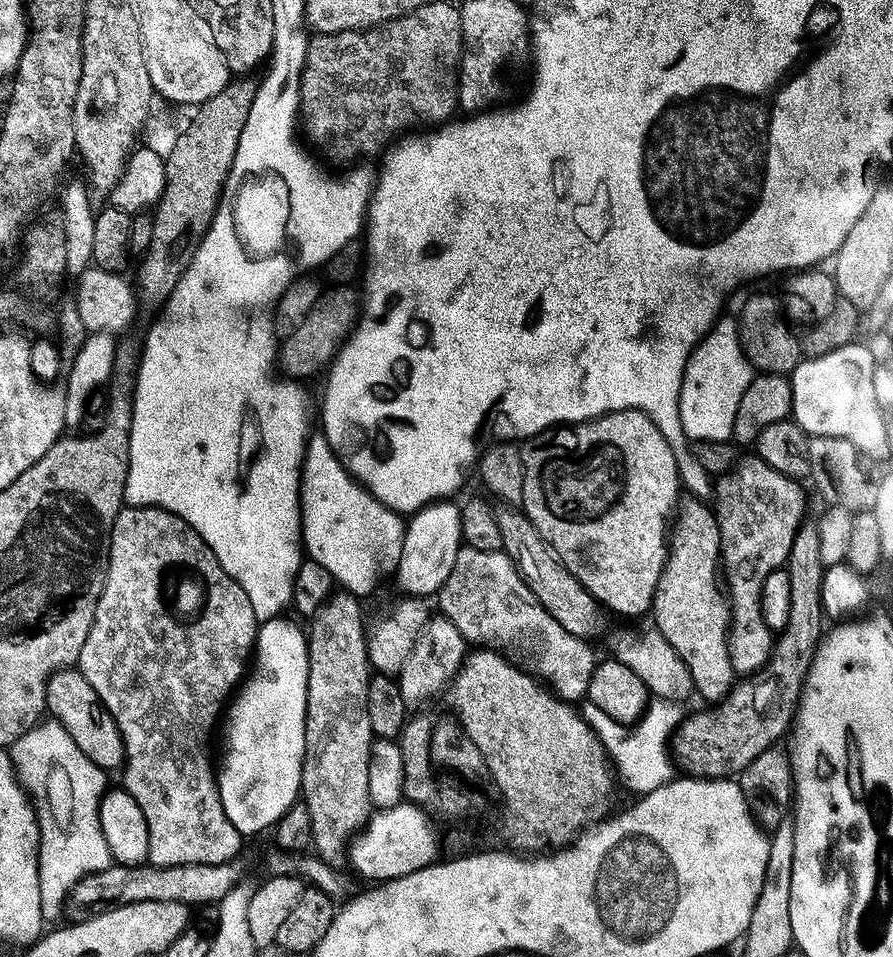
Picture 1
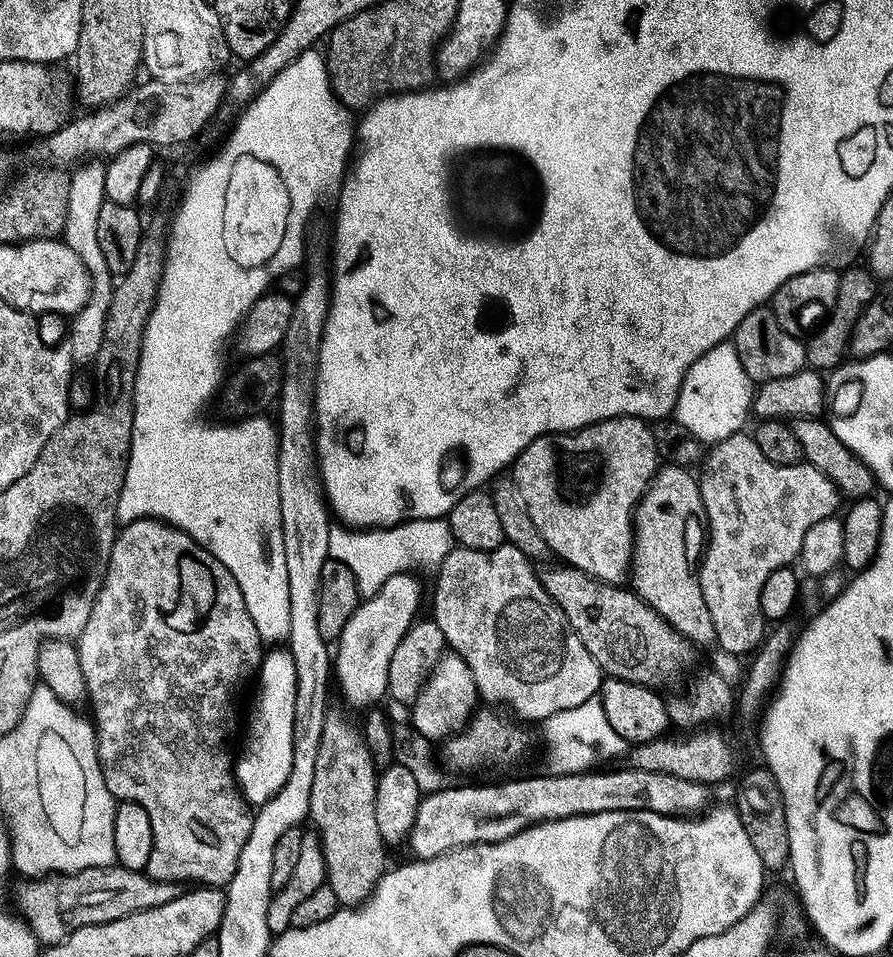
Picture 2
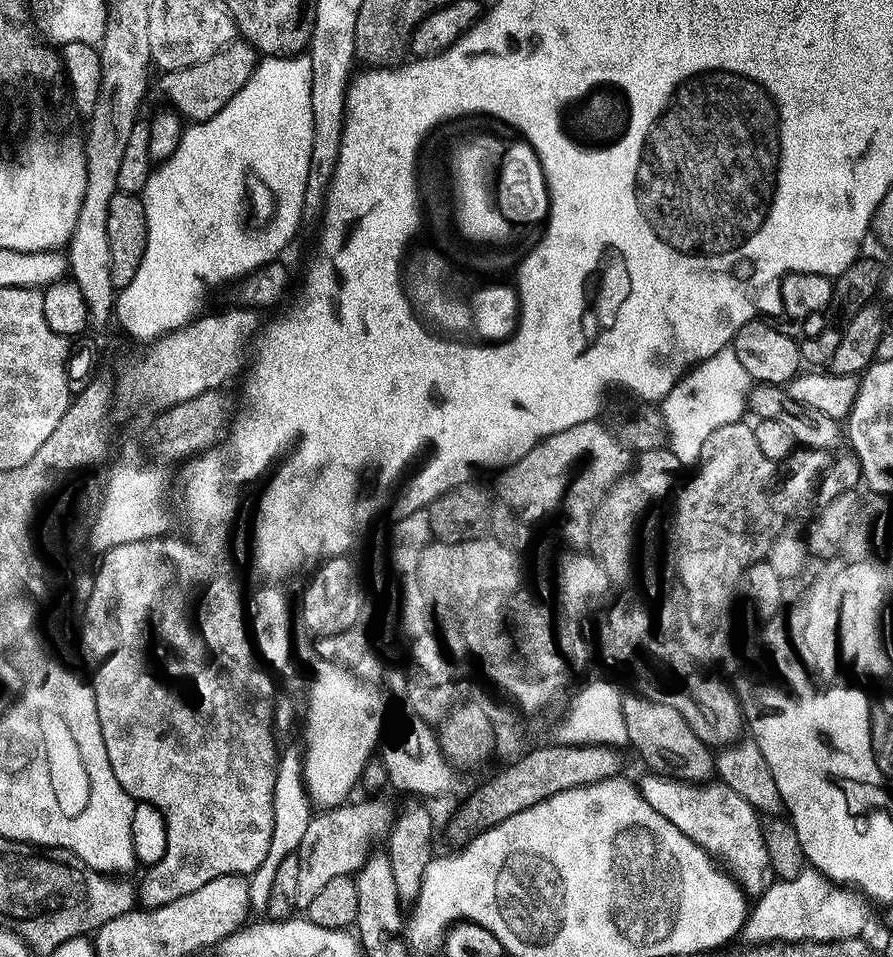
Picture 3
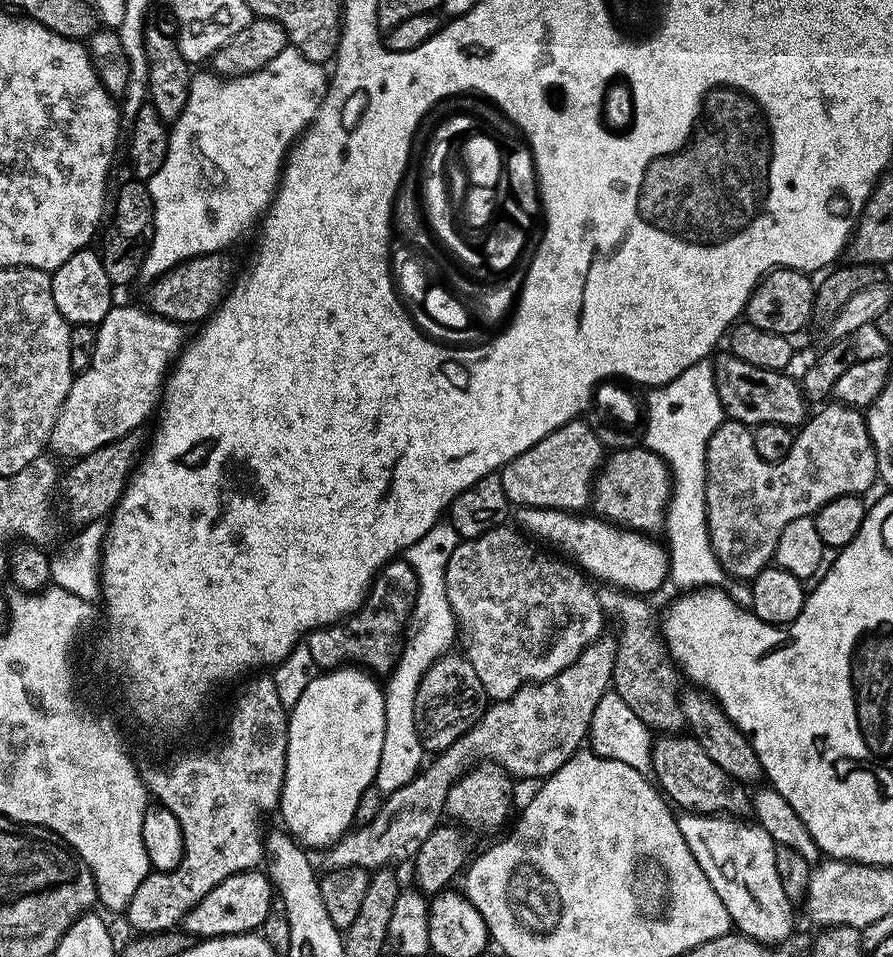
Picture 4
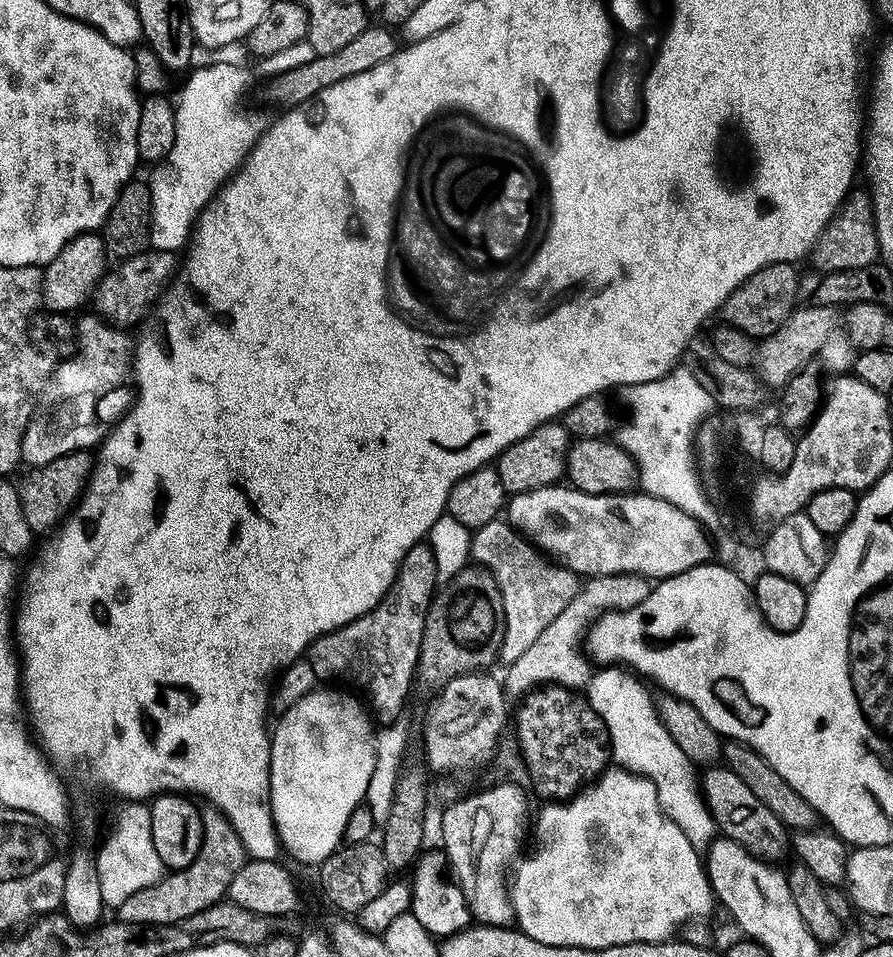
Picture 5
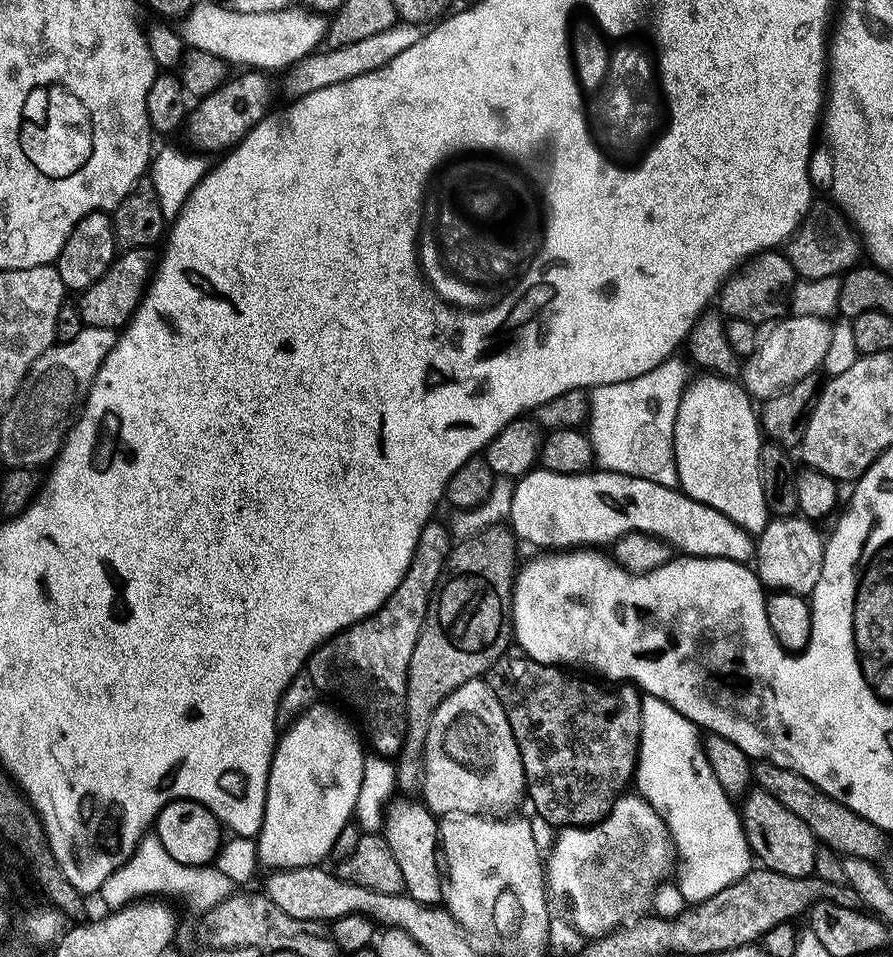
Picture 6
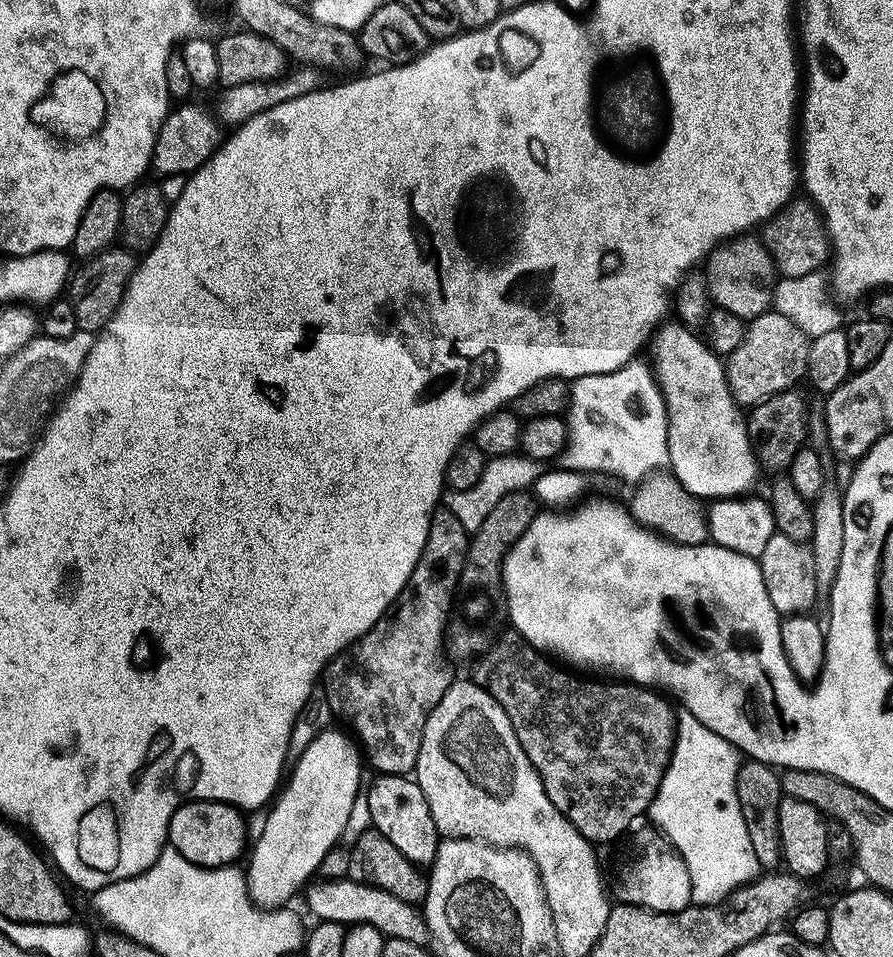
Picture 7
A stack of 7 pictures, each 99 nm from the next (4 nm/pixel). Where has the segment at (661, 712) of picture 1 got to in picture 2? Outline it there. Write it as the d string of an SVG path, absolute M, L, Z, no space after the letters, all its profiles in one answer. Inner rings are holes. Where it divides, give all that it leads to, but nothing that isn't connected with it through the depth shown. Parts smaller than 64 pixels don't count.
M593 698L582 702L582 706L574 706L574 710L562 710L548 720L543 721L544 744L548 747L549 769L564 772L579 772L596 764L599 760L612 760L615 756L623 757L630 745L628 741L606 722L606 710L599 699ZM594 763L594 764L590 764Z

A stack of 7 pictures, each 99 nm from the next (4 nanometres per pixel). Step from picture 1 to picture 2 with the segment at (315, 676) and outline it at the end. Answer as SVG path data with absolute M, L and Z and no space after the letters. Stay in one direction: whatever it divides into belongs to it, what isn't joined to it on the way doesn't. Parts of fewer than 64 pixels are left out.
M329 711L322 726L322 740L318 746L318 758L314 762L314 784L310 786L310 824L320 838L320 849L324 855L326 886L334 890L341 906L359 906L375 890L376 884L386 871L384 851L386 845L382 834L378 834L378 818L374 818L376 805L376 777L378 769L372 761L370 750L364 741L359 723L356 724L344 712Z

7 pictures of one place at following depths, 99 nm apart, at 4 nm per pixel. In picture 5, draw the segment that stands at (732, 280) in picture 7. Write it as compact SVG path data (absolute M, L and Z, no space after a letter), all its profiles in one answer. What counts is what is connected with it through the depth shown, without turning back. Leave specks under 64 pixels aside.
M791 263L771 264L746 278L746 282L736 288L736 293L722 309L722 316L732 323L731 327L735 331L745 332L757 338L769 338L791 325L792 317L796 315L802 300L801 273L792 268L795 267Z

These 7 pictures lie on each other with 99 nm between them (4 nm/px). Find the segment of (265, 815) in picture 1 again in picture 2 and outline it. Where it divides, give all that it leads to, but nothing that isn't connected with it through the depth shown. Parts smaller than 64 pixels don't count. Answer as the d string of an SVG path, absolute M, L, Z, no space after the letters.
M272 650L260 661L258 681L260 697L248 724L248 741L244 753L234 764L237 785L247 803L266 803L284 785L294 758L294 702L296 701L296 670L294 658L287 650Z

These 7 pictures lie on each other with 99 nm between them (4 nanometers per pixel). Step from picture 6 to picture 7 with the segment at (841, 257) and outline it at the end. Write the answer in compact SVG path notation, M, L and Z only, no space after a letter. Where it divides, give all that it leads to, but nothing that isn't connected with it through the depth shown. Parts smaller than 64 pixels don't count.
M807 198L793 199L779 214L763 225L762 239L766 250L774 258L777 273L786 279L819 272L832 256L832 242L828 239L824 215Z

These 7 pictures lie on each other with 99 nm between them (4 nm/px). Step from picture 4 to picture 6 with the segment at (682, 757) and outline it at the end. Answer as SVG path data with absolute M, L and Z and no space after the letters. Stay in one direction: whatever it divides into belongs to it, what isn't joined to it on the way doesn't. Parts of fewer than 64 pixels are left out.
M759 786L753 787L743 797L742 803L738 811L748 839L748 848L763 867L774 870L778 874L786 874L790 878L810 876L817 871L818 841L810 826L806 826L806 822L802 822L802 818L794 814L794 810L782 806L778 798L766 794Z

